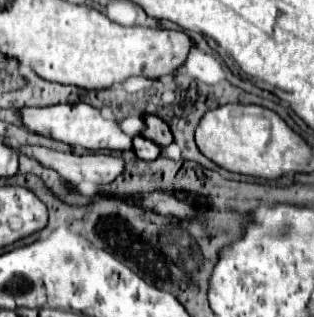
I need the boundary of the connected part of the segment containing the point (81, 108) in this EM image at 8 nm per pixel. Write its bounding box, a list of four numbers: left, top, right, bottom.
[17,103,131,151]

